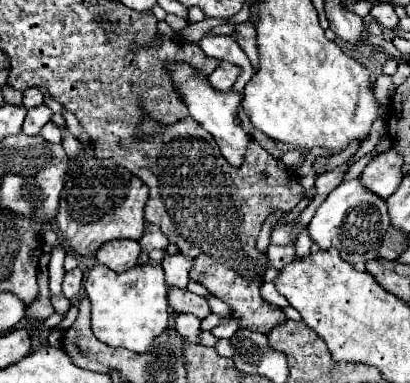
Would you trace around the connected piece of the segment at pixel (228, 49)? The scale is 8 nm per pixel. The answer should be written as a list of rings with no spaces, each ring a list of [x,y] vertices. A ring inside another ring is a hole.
[[[207,35],[197,45],[201,47],[201,51],[207,57],[213,57],[213,59],[219,59],[219,61],[229,61],[229,63],[241,67],[241,77],[237,77],[232,88],[235,92],[241,93],[255,71],[249,63],[247,55],[243,53],[243,49],[235,43],[235,39],[227,37],[227,35],[217,35],[217,37]]]

